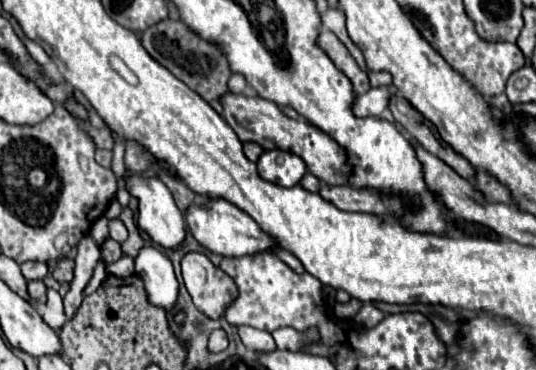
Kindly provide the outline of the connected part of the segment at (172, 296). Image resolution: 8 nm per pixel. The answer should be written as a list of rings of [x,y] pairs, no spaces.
[[[142,248],[136,256],[136,274],[142,278],[150,304],[166,312],[176,308],[180,284],[176,280],[172,262],[158,248]]]

